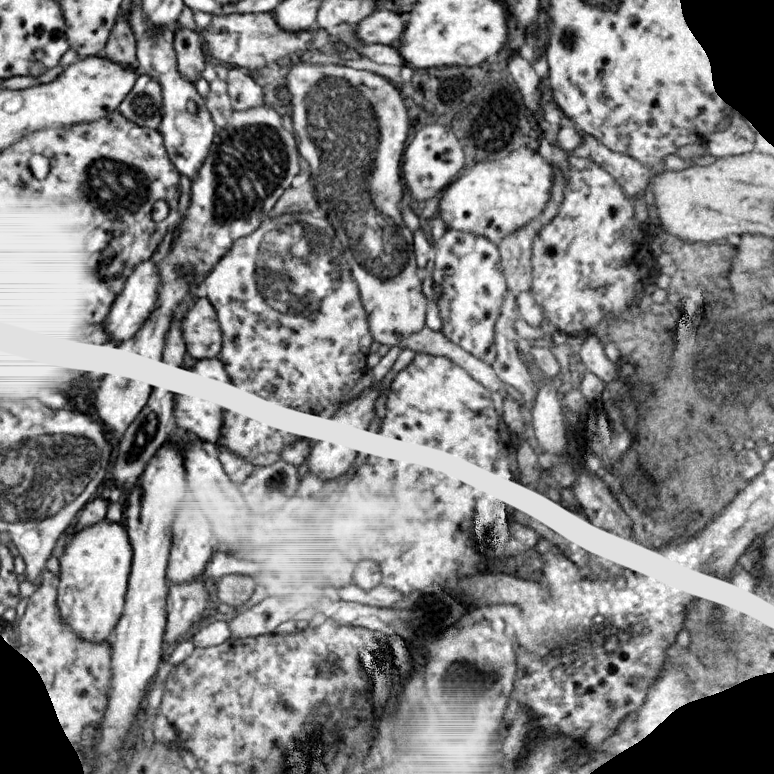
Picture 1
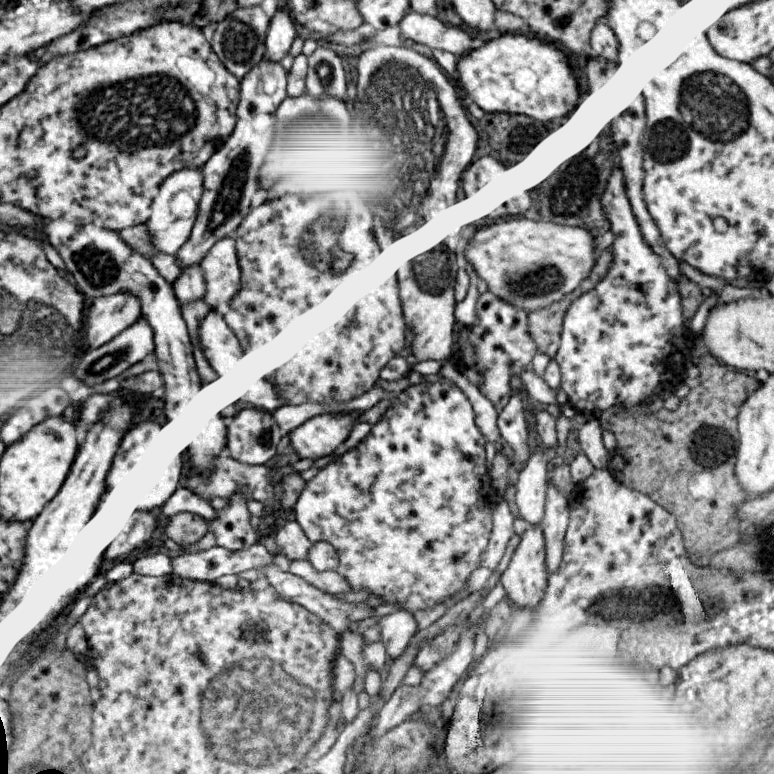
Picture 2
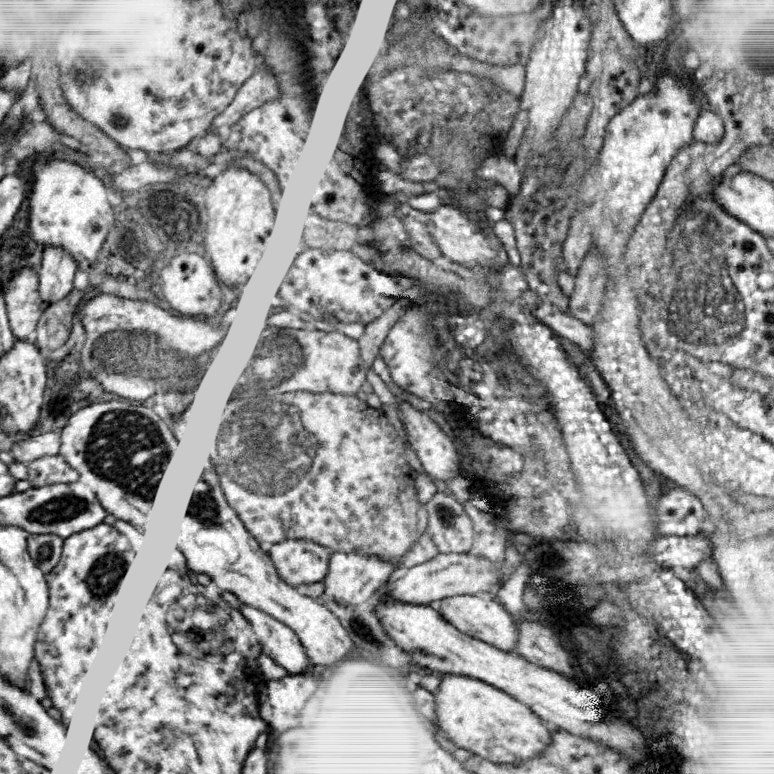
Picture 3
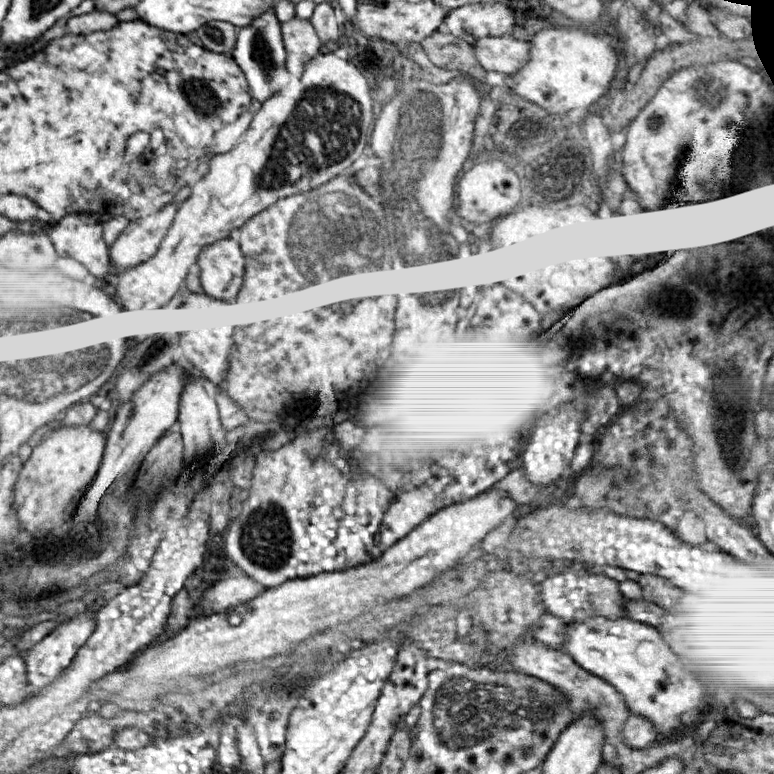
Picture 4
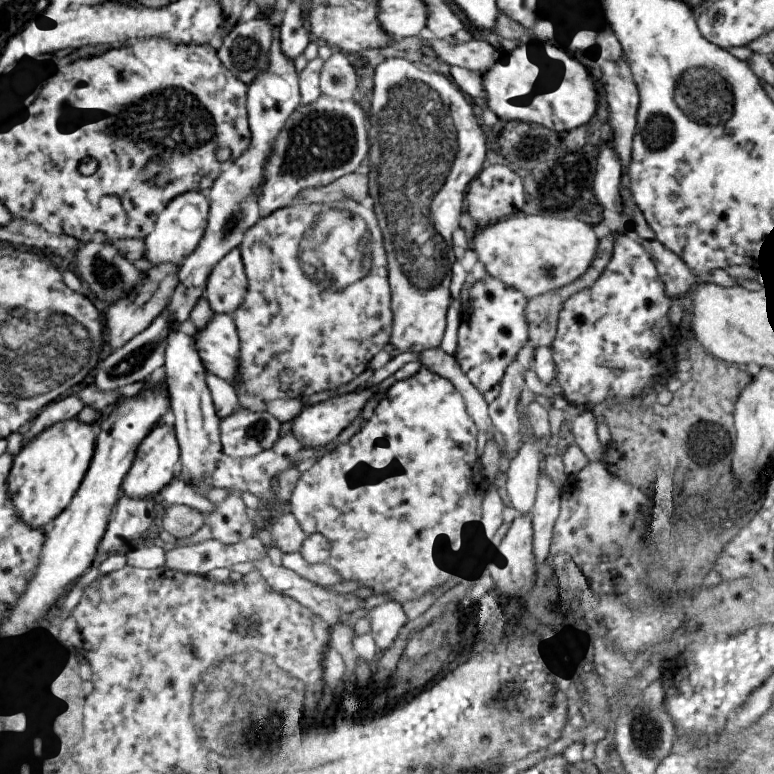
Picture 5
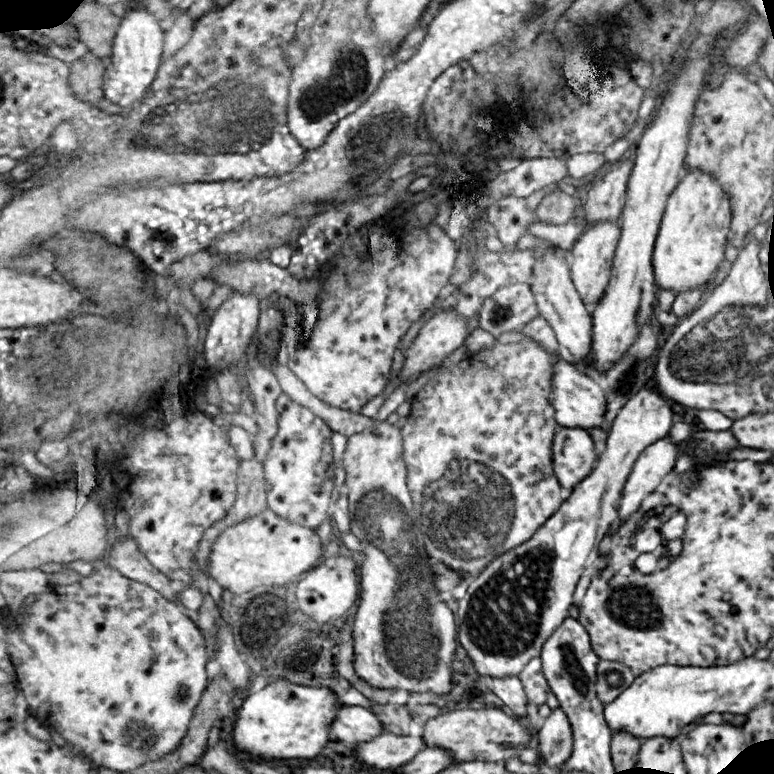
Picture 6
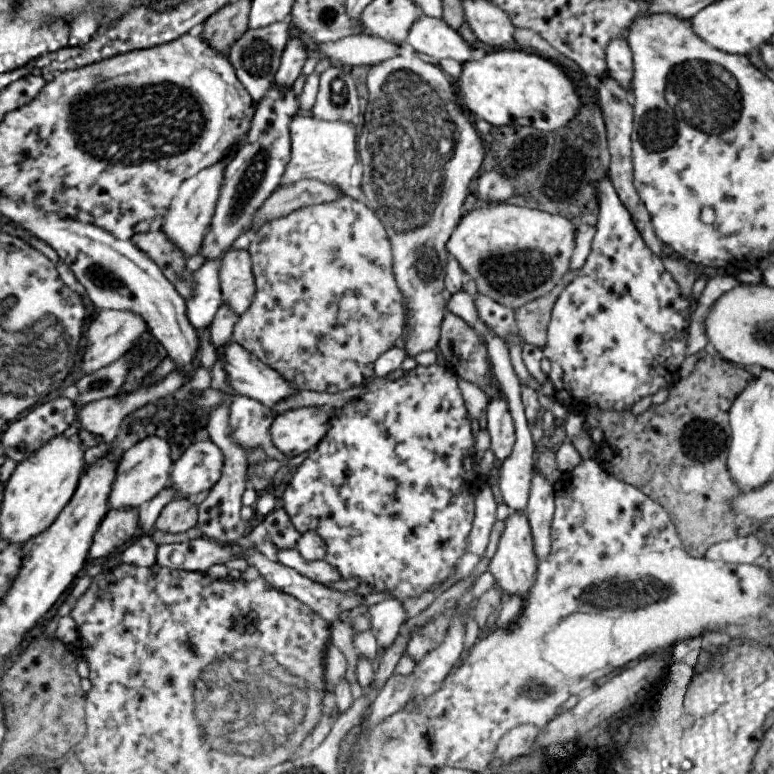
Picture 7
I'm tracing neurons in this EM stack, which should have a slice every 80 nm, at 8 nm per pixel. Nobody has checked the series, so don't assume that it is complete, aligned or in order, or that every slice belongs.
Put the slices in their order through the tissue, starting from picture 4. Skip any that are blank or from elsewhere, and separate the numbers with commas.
4, 3, 6, 1, 5, 2, 7

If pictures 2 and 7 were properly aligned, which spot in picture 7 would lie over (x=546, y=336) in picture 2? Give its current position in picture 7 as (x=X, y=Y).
(x=539, y=328)

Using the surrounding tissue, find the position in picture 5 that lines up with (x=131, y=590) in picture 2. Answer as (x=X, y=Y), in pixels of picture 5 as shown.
(x=123, y=581)

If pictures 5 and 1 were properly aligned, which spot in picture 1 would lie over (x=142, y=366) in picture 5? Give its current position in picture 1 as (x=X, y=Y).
(x=144, y=458)

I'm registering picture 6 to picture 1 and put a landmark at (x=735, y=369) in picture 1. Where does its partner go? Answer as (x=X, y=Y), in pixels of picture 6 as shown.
(x=46, y=357)

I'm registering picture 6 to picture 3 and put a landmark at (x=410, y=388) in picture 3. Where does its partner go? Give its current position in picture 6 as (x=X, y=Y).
(x=382, y=373)

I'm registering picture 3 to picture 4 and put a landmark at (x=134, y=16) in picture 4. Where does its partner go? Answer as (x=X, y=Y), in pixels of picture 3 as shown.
(x=35, y=640)

